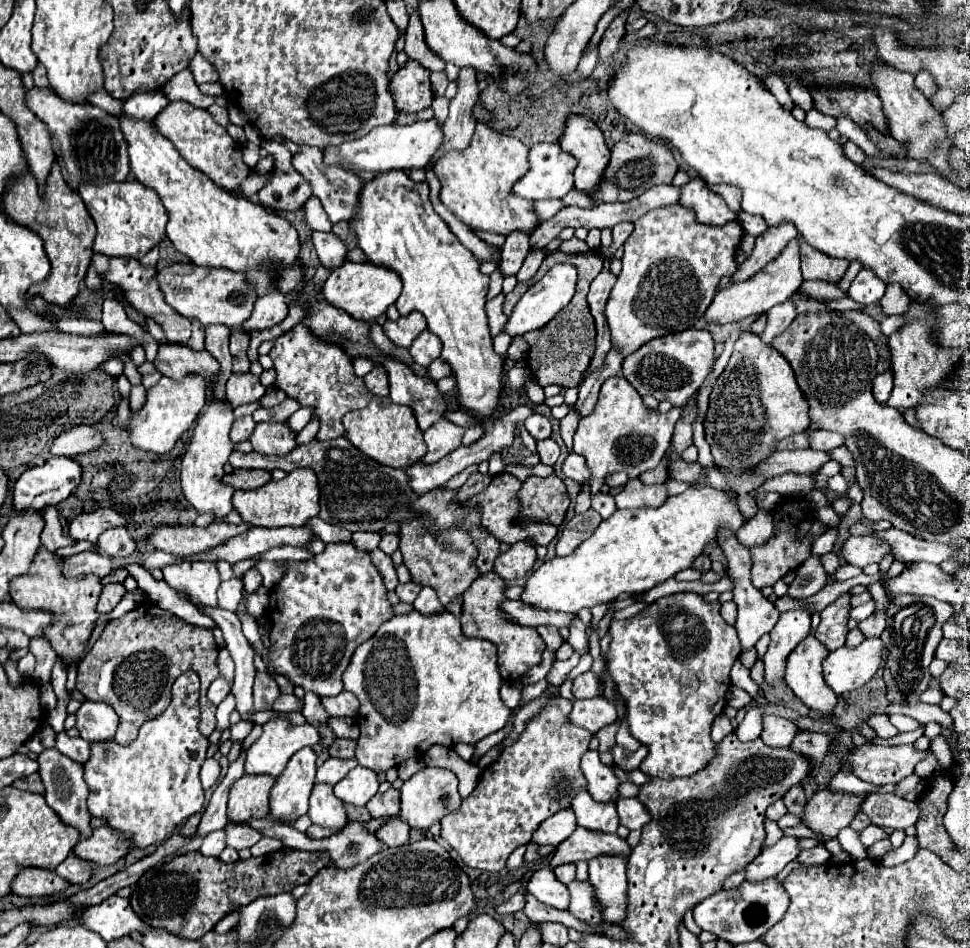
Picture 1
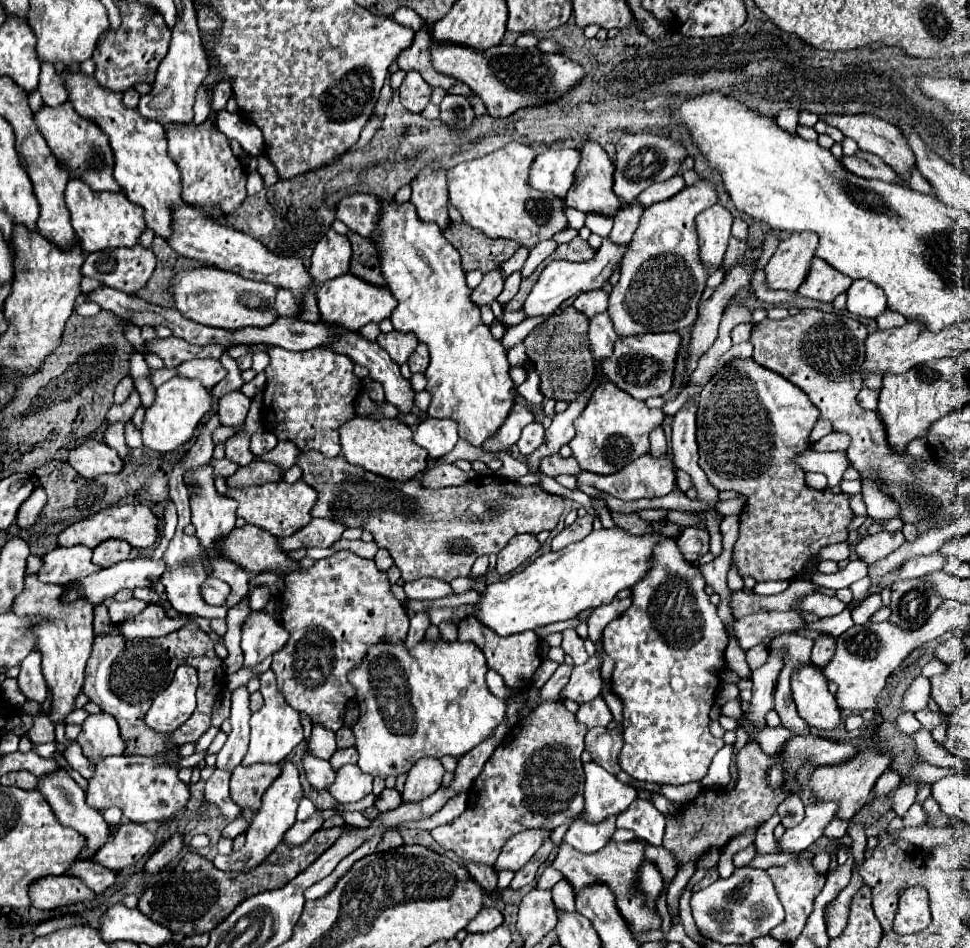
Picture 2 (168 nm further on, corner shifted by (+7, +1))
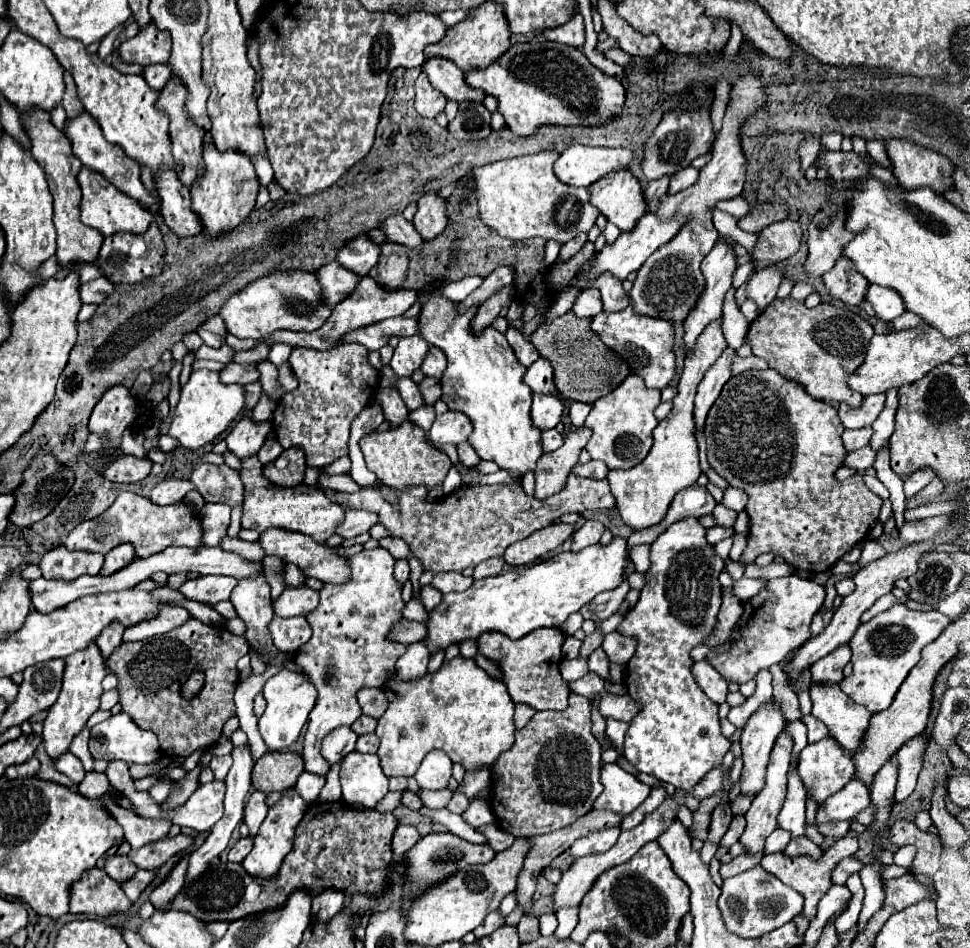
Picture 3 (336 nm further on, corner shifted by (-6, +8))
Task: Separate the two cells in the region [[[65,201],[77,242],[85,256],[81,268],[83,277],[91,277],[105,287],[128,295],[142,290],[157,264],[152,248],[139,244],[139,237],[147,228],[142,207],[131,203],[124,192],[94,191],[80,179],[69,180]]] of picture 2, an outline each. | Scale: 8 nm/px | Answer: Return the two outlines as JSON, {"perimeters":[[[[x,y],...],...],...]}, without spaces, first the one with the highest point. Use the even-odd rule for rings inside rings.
{"perimeters":[[[[71,179],[65,190],[65,201],[77,242],[84,253],[101,252],[106,248],[133,248],[147,228],[142,207],[131,203],[124,192],[98,192],[80,179]]],[[[136,244],[133,248],[106,248],[101,252],[84,253],[84,256],[81,268],[83,277],[91,277],[105,287],[128,295],[133,295],[146,286],[157,264],[157,257],[154,256],[152,248],[143,247],[141,244]]]]}

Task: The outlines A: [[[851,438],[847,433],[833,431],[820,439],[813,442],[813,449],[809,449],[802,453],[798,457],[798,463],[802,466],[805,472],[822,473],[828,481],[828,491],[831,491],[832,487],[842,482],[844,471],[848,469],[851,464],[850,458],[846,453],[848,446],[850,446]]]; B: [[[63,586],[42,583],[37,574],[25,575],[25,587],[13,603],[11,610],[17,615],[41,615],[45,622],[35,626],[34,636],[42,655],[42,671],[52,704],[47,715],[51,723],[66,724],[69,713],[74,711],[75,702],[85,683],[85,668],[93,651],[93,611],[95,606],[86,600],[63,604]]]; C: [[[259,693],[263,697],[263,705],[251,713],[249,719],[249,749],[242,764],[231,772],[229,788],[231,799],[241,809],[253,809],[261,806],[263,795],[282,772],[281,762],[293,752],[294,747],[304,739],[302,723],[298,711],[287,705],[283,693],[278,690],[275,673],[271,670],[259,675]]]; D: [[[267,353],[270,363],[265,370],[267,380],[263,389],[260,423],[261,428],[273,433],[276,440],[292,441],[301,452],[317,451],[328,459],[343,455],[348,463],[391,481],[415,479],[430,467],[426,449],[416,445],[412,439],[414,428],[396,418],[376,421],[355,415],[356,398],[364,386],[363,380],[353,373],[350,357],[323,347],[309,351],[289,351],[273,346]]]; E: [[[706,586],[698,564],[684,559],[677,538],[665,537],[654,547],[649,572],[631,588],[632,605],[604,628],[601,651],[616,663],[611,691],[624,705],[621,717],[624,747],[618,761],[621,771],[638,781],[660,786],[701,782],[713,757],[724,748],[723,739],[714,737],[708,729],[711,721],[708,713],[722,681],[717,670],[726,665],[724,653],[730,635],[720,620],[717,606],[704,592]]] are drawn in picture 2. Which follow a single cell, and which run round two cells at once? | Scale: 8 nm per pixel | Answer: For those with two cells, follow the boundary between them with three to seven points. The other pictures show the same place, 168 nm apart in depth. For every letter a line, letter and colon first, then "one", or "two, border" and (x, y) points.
A: two, border (812, 449), (819, 451), (845, 451)
B: one
C: two, border (241, 764), (245, 766), (254, 763), (280, 764)
D: two, border (355, 416), (338, 430), (341, 454)
E: one

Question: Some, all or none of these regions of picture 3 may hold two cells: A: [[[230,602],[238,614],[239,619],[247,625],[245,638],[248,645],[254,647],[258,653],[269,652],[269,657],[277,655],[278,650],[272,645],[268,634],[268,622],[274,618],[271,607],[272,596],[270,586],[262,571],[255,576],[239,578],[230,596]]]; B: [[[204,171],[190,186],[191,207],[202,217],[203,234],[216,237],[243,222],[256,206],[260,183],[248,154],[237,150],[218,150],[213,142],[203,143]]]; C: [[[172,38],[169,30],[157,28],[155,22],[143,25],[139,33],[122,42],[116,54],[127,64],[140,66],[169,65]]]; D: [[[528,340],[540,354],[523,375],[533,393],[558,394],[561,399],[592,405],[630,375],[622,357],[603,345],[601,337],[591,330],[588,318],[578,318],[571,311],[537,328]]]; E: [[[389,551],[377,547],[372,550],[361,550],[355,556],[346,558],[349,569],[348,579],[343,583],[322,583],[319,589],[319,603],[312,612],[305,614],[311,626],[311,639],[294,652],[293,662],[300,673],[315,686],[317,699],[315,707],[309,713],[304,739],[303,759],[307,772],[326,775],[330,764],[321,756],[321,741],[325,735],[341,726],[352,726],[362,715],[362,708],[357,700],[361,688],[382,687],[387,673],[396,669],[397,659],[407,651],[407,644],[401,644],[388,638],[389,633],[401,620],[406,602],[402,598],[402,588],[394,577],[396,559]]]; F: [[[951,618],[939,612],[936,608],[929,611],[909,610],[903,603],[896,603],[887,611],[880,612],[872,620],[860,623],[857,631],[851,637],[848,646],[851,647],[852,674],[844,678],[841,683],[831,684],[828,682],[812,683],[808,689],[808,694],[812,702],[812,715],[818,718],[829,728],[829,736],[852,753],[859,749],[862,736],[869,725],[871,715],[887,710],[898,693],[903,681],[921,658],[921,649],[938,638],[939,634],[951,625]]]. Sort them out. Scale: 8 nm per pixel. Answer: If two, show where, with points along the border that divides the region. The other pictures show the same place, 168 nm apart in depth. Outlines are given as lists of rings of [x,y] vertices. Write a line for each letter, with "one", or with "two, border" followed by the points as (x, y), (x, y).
A: one
B: one
C: one
D: two, border (540, 356), (545, 357), (551, 364), (553, 382), (557, 393)
E: one
F: two, border (839, 683), (838, 685), (855, 702), (864, 706), (872, 714)

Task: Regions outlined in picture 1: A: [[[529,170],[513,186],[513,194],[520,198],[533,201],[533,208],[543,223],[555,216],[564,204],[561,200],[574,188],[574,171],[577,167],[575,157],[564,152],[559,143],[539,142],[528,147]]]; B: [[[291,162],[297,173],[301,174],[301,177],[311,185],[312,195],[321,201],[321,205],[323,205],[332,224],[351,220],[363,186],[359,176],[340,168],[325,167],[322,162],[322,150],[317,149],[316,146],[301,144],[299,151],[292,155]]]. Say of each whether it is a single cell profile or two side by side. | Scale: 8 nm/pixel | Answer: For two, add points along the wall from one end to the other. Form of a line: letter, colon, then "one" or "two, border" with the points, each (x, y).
A: two, border (560, 199), (548, 198), (533, 201)
B: one

